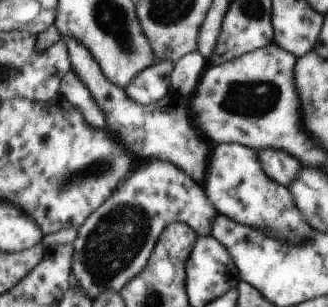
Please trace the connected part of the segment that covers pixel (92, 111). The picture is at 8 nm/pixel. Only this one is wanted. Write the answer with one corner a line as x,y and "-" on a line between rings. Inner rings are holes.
69,72
60,85
60,94
63,94
73,106
77,106
84,115
85,122
93,126
95,130
106,126
105,114
99,109
95,98
91,96
89,88
83,84
83,80
77,76
77,72

